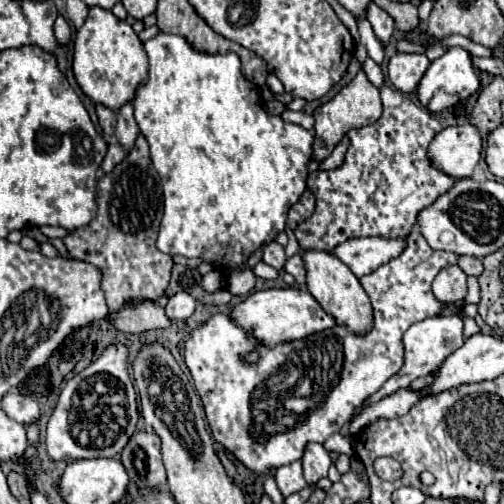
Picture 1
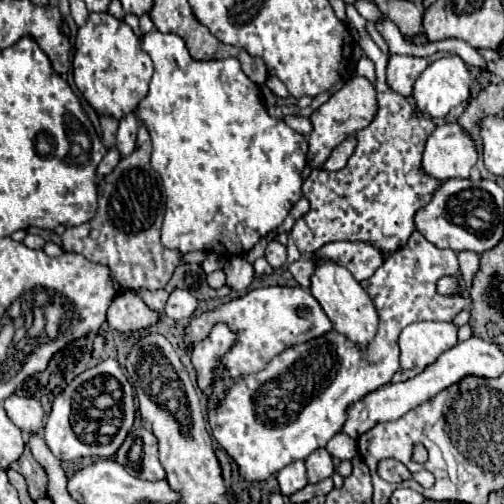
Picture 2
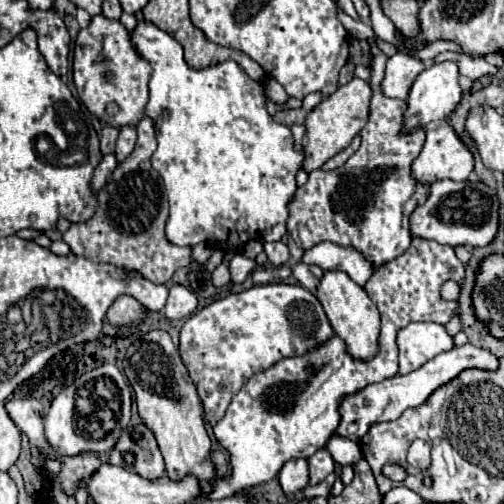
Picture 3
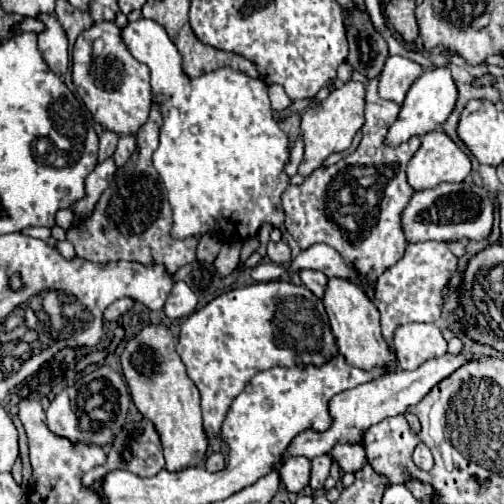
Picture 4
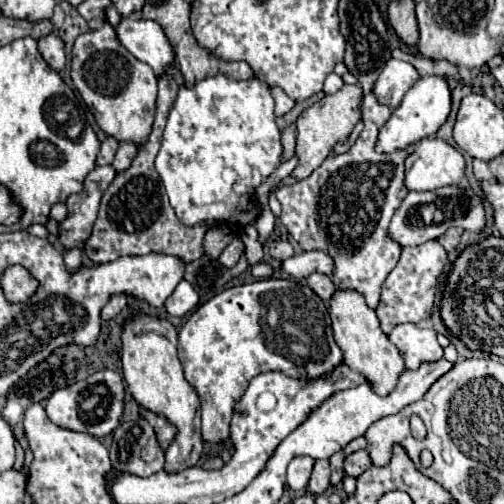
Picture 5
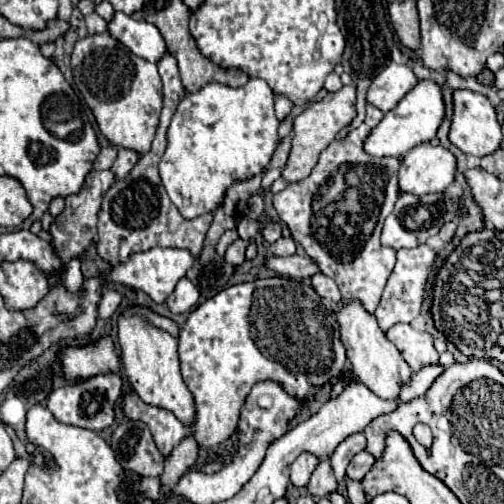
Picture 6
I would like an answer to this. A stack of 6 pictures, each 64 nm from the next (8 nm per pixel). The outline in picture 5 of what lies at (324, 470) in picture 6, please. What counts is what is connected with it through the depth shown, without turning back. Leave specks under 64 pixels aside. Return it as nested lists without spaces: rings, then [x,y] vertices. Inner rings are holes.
[[[316,460],[316,466],[308,482],[308,492],[318,496],[324,494],[328,488],[330,488],[330,464],[328,460]]]

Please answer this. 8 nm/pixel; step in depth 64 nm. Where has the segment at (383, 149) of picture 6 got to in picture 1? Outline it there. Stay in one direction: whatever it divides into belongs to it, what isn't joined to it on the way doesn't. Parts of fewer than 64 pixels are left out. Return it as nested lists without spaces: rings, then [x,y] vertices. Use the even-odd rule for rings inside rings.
[[[448,48],[444,56],[440,56],[438,60],[434,60],[428,70],[424,72],[418,88],[416,88],[416,96],[420,100],[420,104],[424,108],[428,108],[428,112],[432,114],[440,114],[452,106],[456,106],[458,102],[466,100],[468,96],[472,96],[476,90],[480,88],[480,80],[478,74],[474,72],[472,66],[472,58],[464,48]]]

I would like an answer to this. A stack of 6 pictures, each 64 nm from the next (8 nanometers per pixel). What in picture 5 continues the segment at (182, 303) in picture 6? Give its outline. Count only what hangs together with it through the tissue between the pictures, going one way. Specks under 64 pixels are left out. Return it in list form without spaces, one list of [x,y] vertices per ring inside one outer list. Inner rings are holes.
[[[180,280],[172,296],[166,300],[166,310],[170,316],[184,316],[198,306],[198,292],[186,280]]]

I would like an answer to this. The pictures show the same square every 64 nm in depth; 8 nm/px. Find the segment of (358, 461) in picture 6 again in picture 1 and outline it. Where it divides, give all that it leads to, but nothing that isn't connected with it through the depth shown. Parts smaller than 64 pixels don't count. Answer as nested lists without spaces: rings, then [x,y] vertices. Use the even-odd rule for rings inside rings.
[[[332,434],[326,442],[324,442],[324,448],[328,452],[336,452],[336,454],[346,454],[346,456],[352,456],[354,450],[352,450],[352,438],[344,436],[344,434]]]

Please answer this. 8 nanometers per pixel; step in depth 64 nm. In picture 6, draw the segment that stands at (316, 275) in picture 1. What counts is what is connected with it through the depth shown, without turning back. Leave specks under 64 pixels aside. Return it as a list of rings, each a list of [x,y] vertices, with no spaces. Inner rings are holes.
[[[352,302],[350,306],[336,310],[334,314],[340,324],[340,336],[348,352],[350,370],[356,374],[356,380],[366,384],[376,396],[384,400],[396,400],[396,396],[400,394],[400,386],[412,378],[412,370],[404,362],[398,348],[384,336],[376,318],[368,314],[360,302]]]

